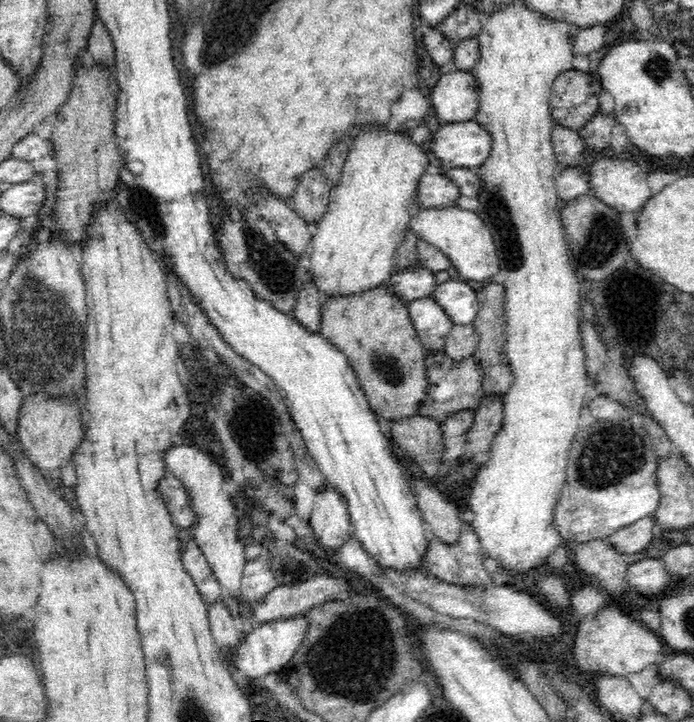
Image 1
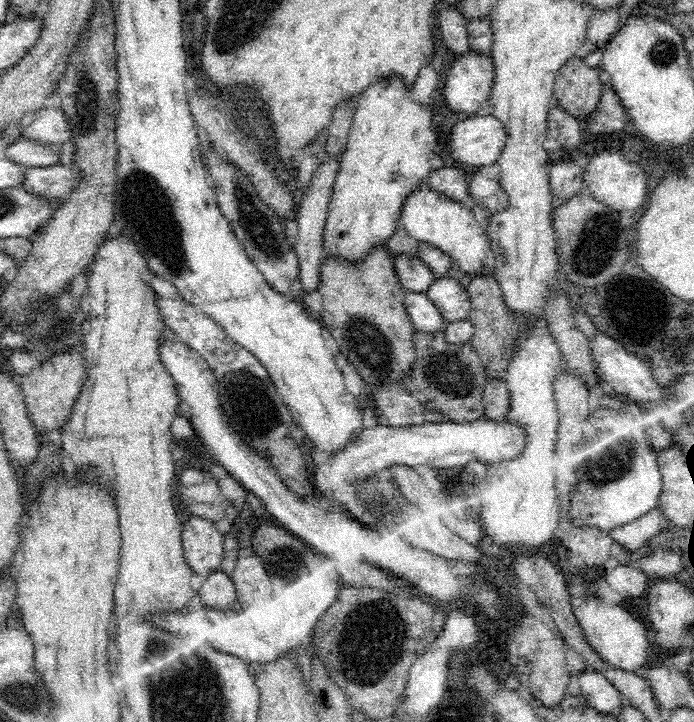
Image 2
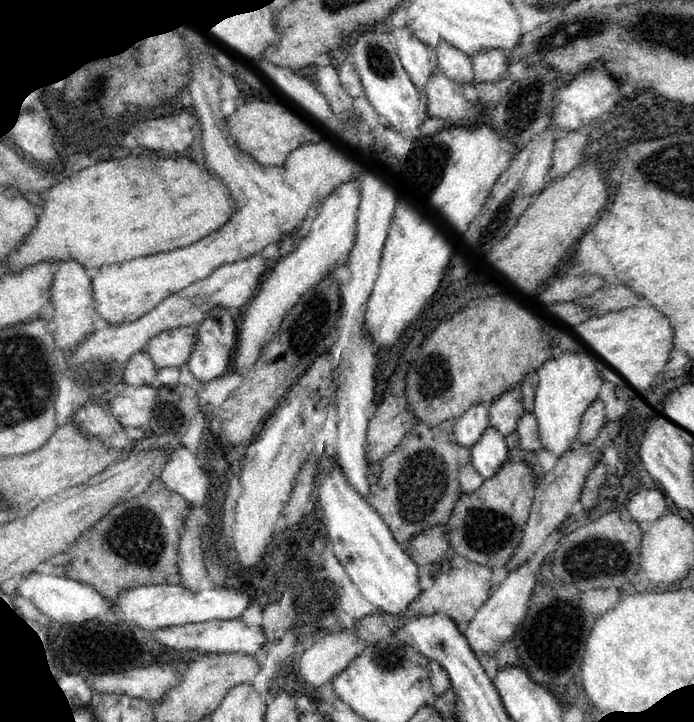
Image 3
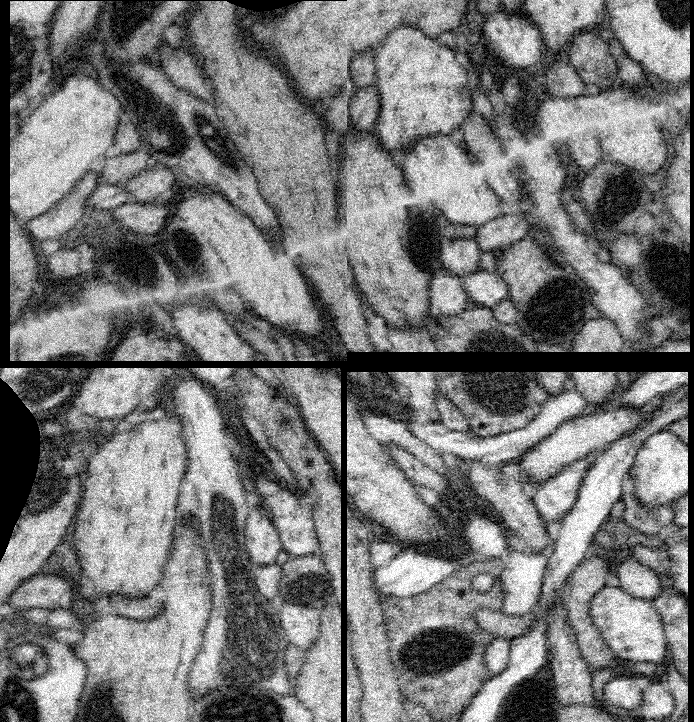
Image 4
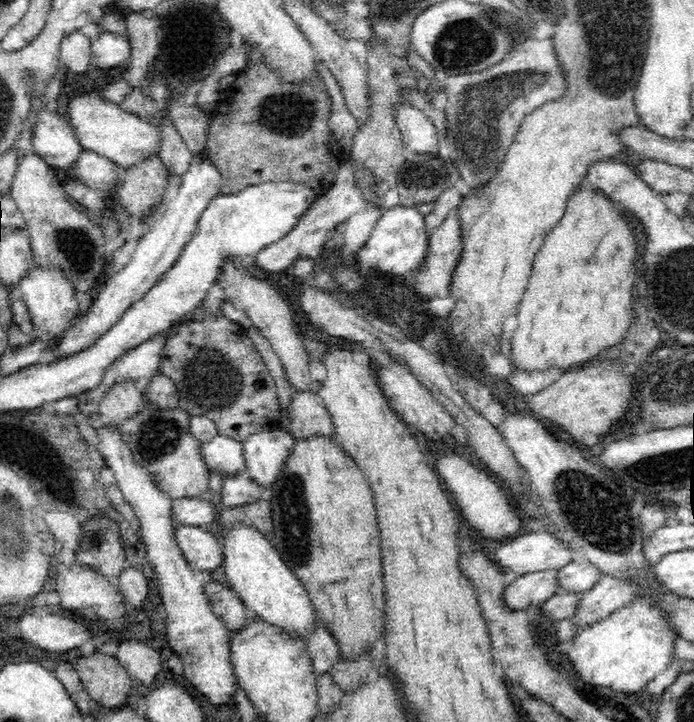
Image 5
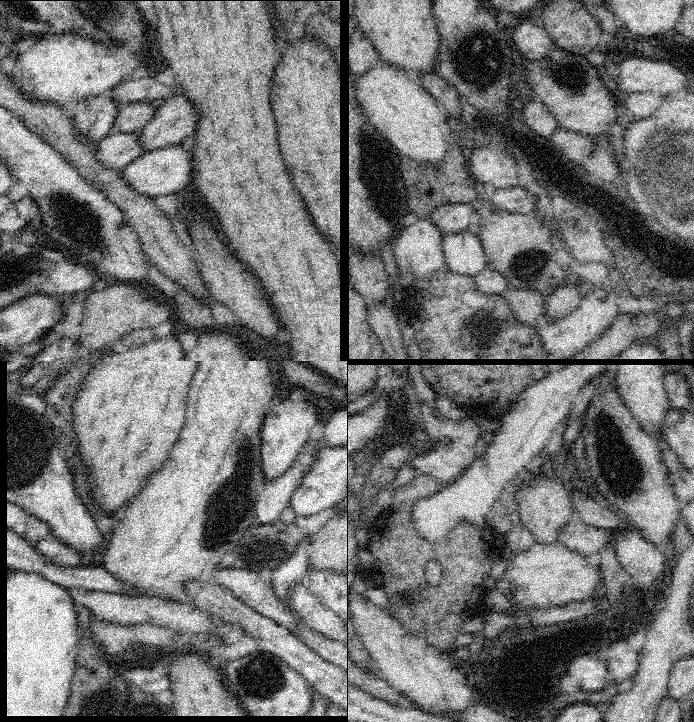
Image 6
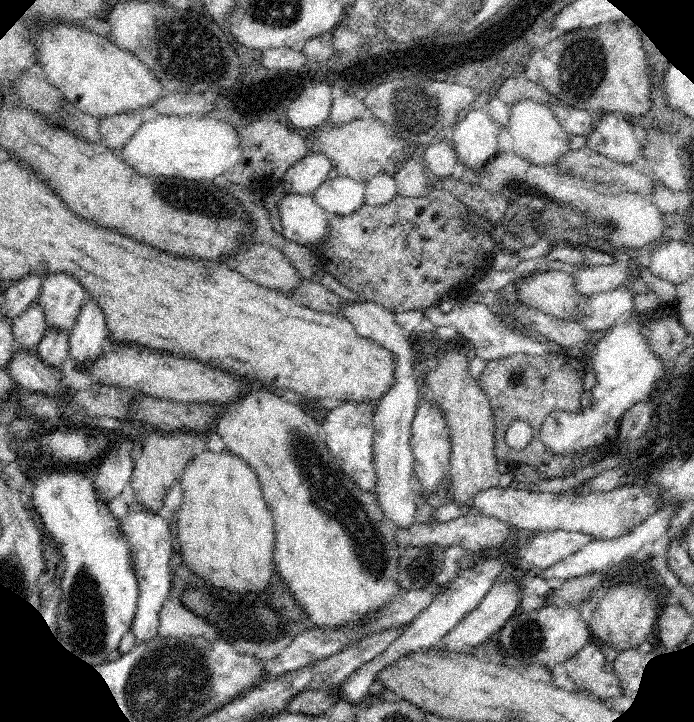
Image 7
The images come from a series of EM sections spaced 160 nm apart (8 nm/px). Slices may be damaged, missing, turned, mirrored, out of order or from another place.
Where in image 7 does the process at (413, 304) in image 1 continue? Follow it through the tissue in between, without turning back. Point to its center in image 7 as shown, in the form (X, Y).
(302, 219)

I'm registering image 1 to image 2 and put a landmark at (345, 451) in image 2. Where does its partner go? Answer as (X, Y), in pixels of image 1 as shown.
(352, 452)

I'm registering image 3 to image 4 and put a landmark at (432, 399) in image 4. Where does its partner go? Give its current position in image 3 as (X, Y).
(396, 433)

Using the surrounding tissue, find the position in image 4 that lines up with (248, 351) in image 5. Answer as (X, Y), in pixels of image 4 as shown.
(470, 403)

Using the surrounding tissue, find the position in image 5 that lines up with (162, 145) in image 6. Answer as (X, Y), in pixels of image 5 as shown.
(509, 591)

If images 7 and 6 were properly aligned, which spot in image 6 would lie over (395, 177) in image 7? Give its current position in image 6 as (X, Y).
(517, 270)

